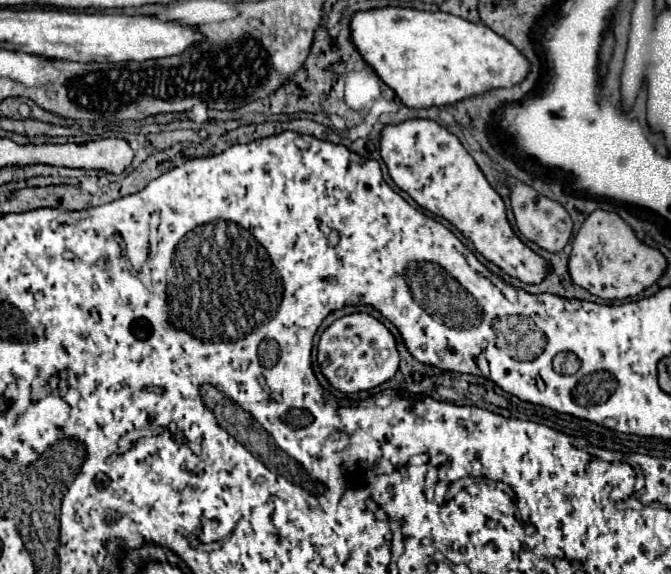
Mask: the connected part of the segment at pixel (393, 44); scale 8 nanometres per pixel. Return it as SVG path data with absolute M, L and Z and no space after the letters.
M392 5L356 11L350 21L350 41L354 43L356 51L362 55L366 65L376 71L376 75L398 95L398 99L404 105L416 109L432 105L450 105L496 87L512 87L520 83L530 69L526 57L486 25L472 23L462 17L440 11L432 13Z

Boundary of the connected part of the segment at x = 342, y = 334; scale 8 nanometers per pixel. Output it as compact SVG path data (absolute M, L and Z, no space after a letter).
M352 313L336 319L320 337L318 343L318 363L324 377L344 393L356 393L372 389L398 371L400 355L396 349L394 335L384 323L368 313Z

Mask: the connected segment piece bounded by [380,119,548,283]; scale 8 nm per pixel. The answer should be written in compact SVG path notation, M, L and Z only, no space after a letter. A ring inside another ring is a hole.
M408 119L396 125L386 125L380 131L380 155L392 181L402 191L406 191L420 207L448 219L488 261L524 283L540 283L546 277L548 261L516 237L506 219L502 197L490 187L484 173L460 141L442 125L430 119Z

